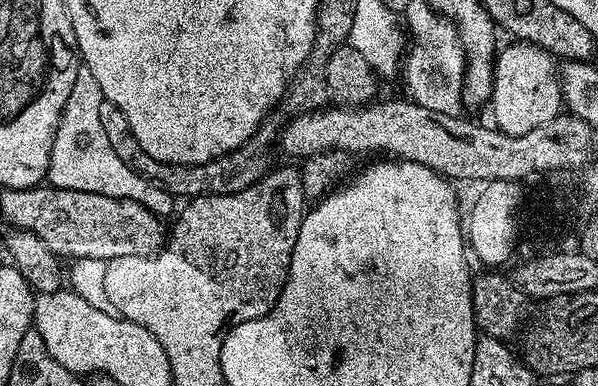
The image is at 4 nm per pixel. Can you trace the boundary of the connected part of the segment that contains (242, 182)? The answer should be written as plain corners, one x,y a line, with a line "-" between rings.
107,100
102,104
102,129
106,131
106,136
110,140
110,148
114,148
114,152
118,152
122,164
126,164
134,172
138,172
143,178
147,178
155,186
161,186
167,194
180,200
191,200
200,194
242,192
253,186
255,182
263,180
264,175
269,173
270,167
273,165
270,155
256,154
257,143
255,141
239,146
231,154
223,154
206,164
198,164
197,166
159,162
141,148
138,140
134,140
134,132
130,132
130,124
126,120
126,116
122,116
120,109

